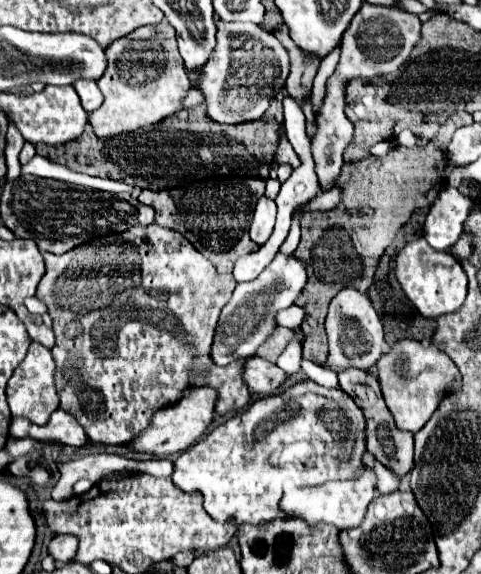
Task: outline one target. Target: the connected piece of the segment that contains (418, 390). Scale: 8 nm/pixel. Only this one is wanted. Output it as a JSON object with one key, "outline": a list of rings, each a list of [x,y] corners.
{"outline":[[[416,339],[396,341],[390,347],[390,351],[378,359],[376,373],[386,405],[394,415],[396,427],[410,433],[416,433],[426,425],[426,421],[438,409],[440,401],[452,391],[454,383],[456,391],[462,387],[462,375],[456,363],[434,341],[416,341]]]}

